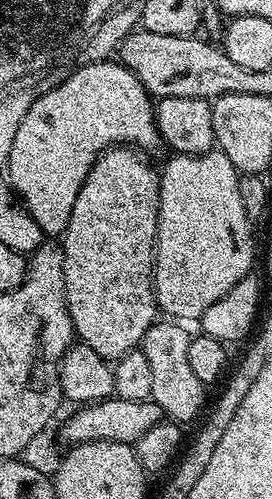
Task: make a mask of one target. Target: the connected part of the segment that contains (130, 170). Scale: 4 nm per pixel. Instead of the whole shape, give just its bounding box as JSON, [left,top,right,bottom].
[62,144,160,360]

